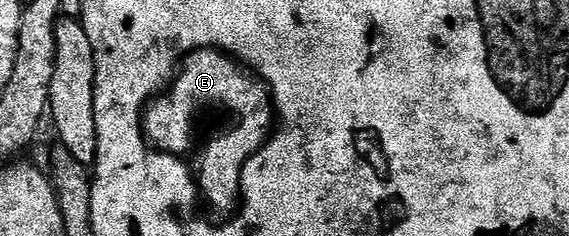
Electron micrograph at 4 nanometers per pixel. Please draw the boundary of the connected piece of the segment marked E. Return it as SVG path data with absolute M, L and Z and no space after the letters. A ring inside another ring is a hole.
M198 49L184 58L167 90L155 98L142 114L142 132L159 152L184 155L192 145L192 128L196 125L196 116L203 109L225 109L228 112L228 117L232 120L228 129L222 130L217 137L209 139L208 146L200 153L200 162L194 165L199 196L203 200L205 197L209 207L217 209L218 212L224 213L223 215L231 214L239 206L242 171L250 158L264 146L274 125L274 106L267 88L255 76L252 78L247 75L252 76L245 72L231 56L215 49Z

